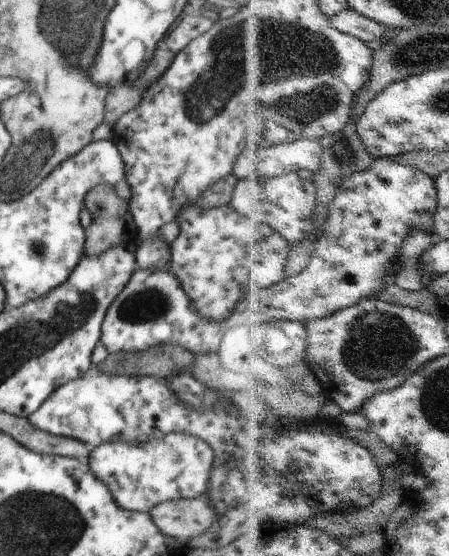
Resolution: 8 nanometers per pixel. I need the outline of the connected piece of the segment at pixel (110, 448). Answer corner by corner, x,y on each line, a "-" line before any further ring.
170,433
136,444
110,442
96,446
86,458
92,474
110,489
119,507
143,513
164,501
204,495
214,460
213,448
199,436
188,433

